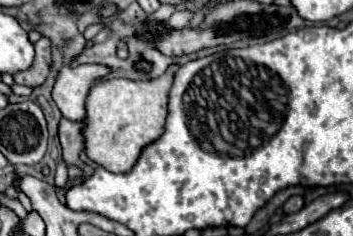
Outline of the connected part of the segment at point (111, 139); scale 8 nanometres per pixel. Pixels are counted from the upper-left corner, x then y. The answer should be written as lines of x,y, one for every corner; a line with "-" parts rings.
166,71
158,79
130,81
130,79
104,79
96,83
86,99
84,117
84,153
94,163
112,173
130,171
140,157
140,147
160,137
166,119
168,91
172,87
172,73

